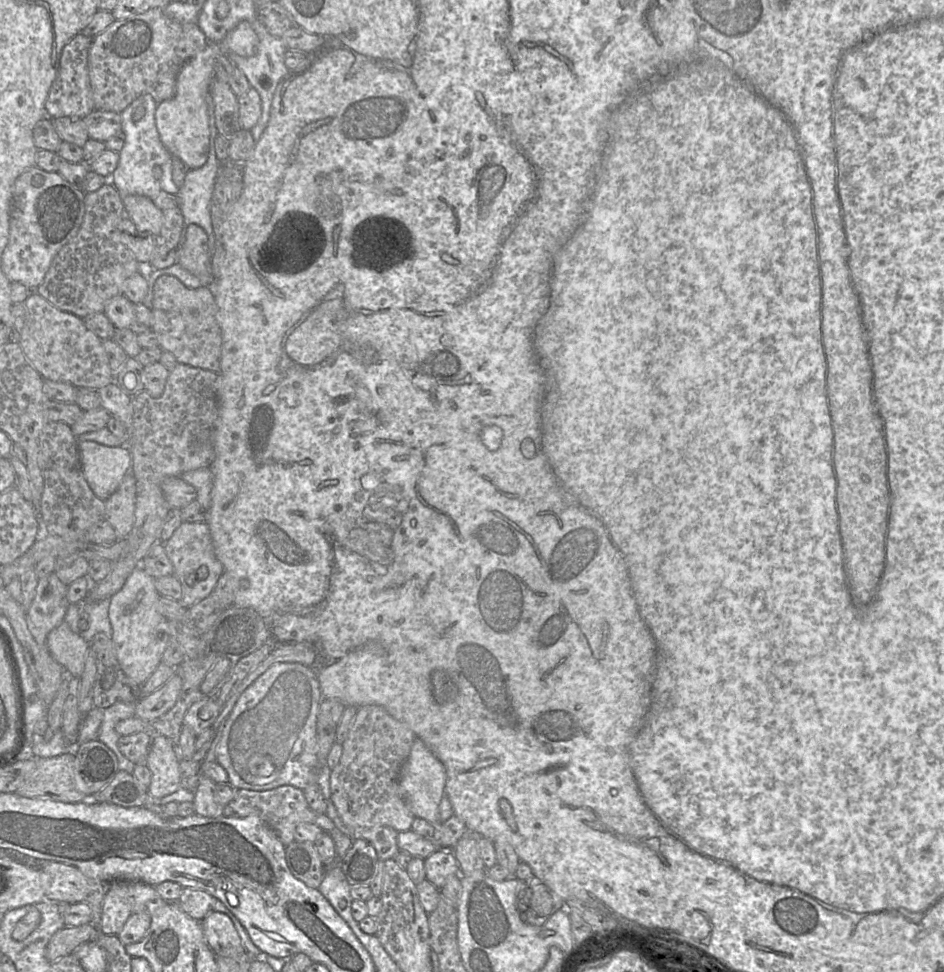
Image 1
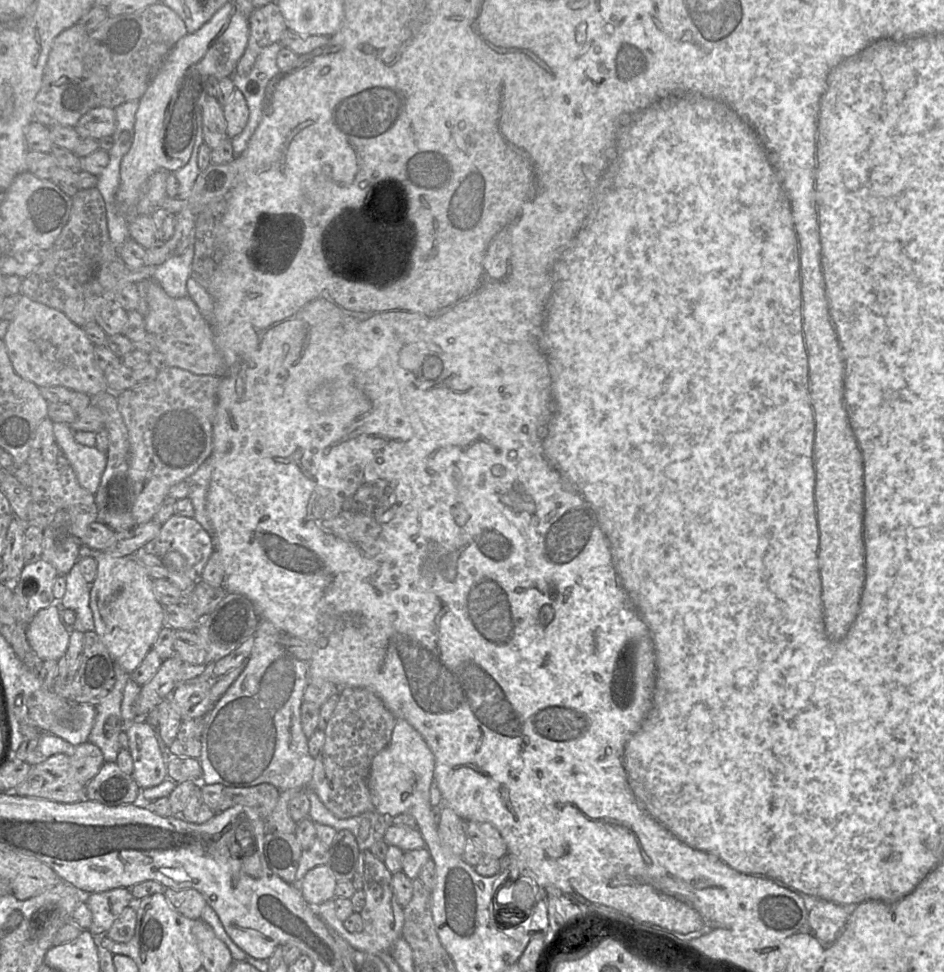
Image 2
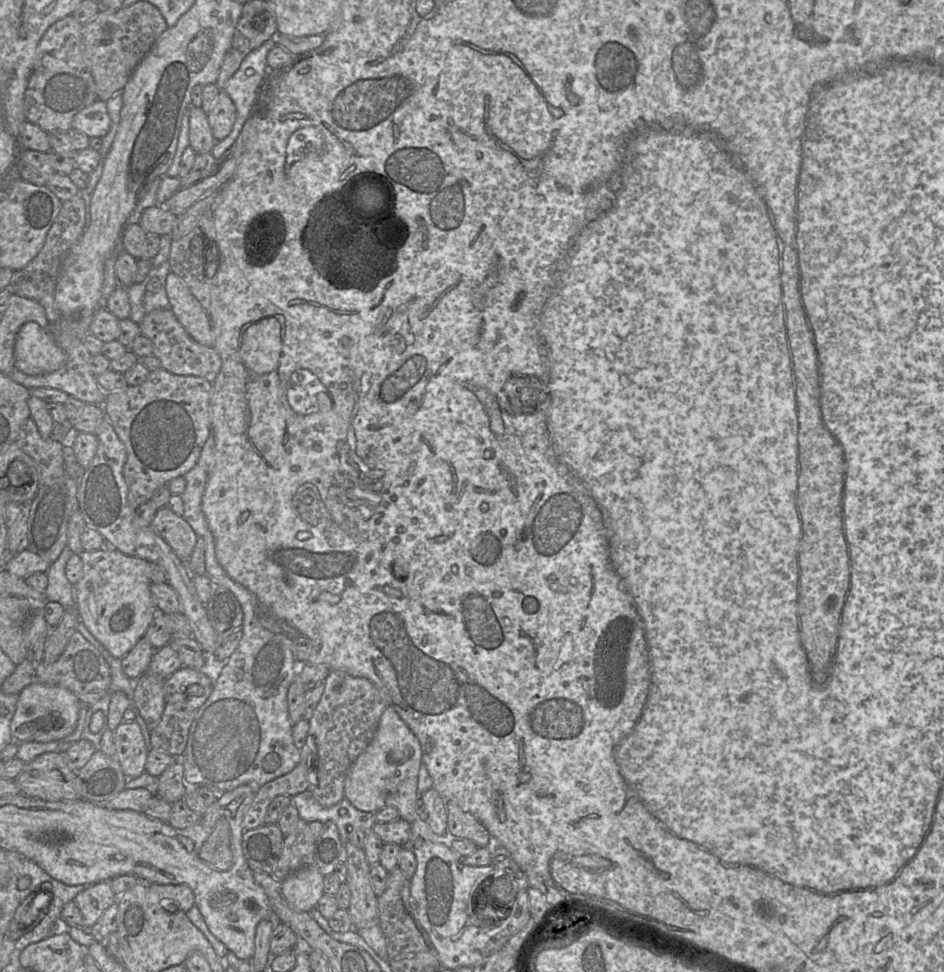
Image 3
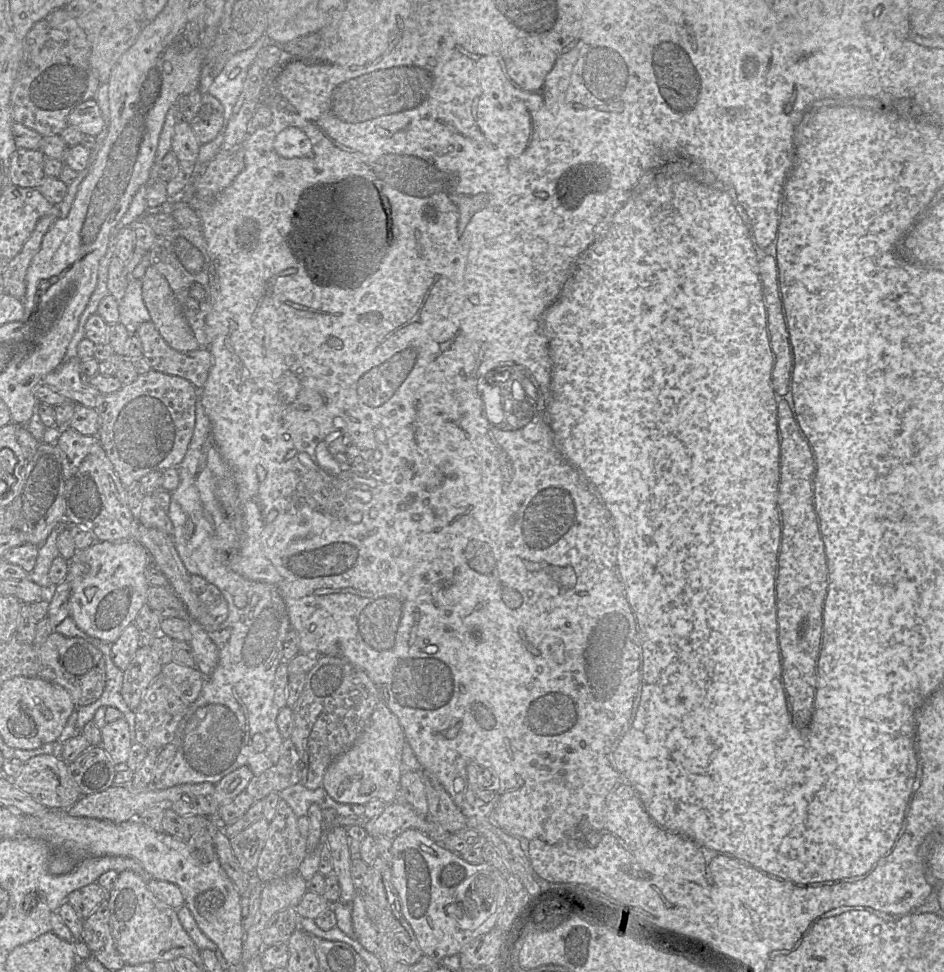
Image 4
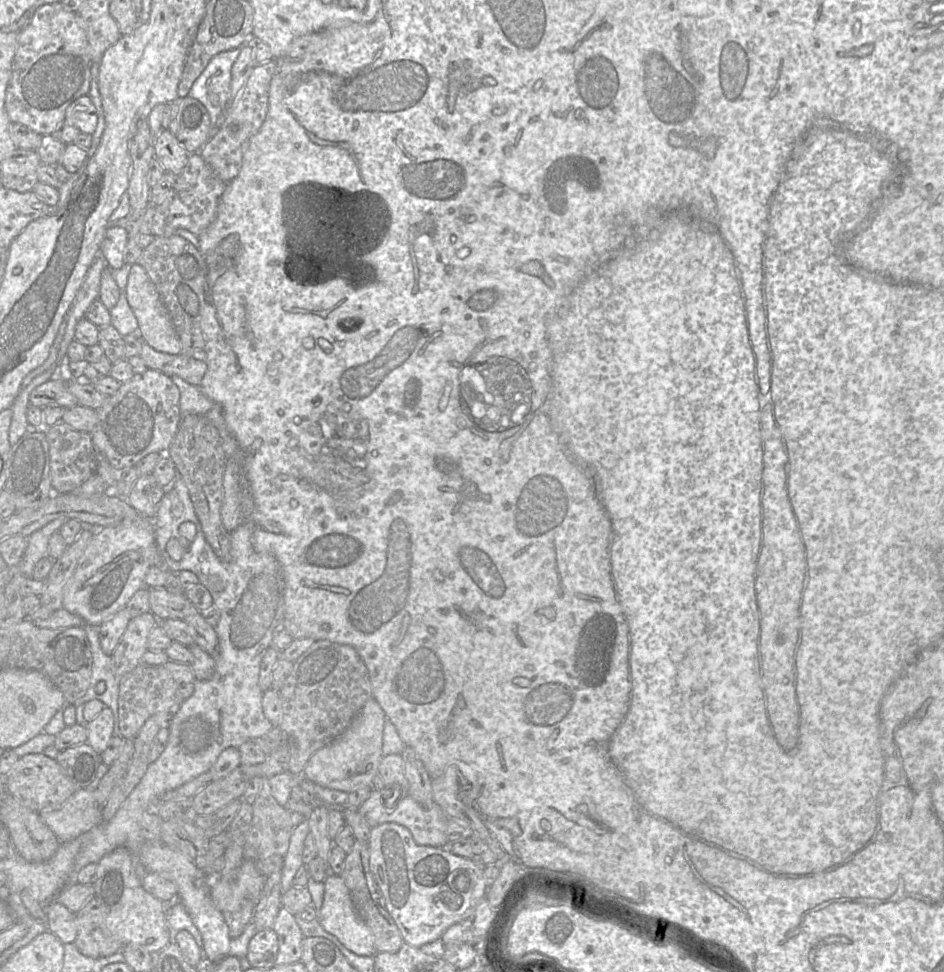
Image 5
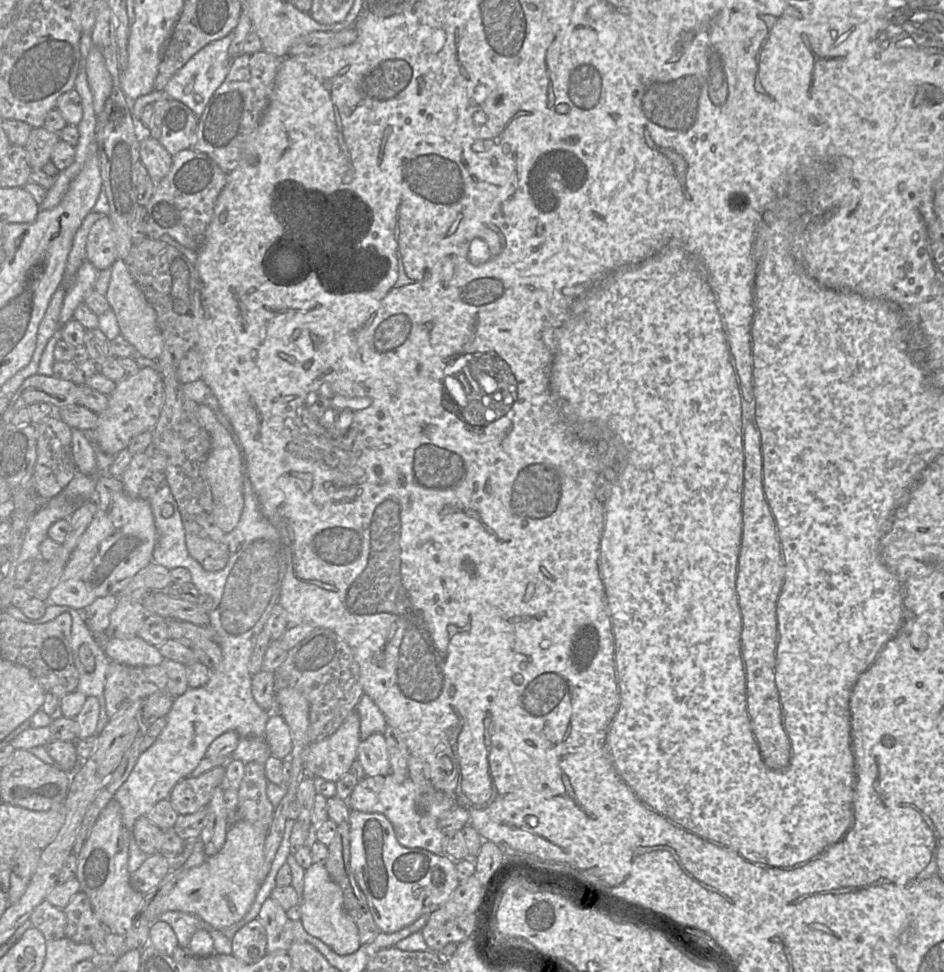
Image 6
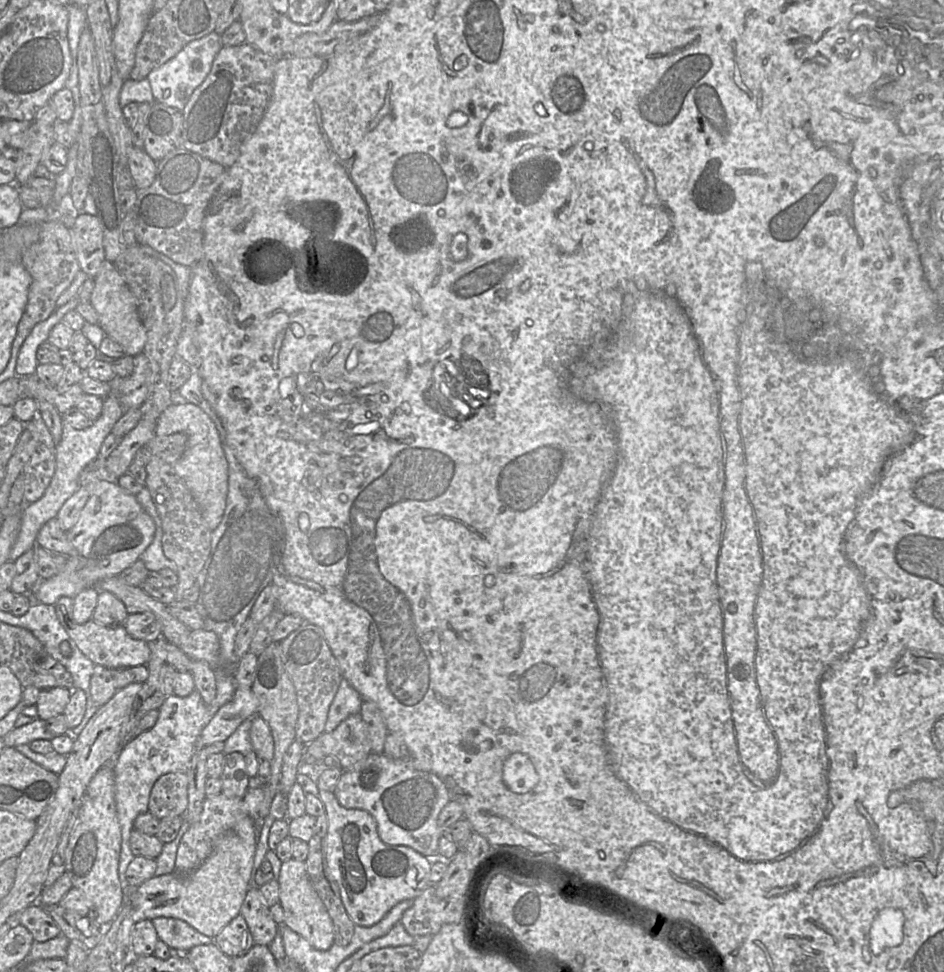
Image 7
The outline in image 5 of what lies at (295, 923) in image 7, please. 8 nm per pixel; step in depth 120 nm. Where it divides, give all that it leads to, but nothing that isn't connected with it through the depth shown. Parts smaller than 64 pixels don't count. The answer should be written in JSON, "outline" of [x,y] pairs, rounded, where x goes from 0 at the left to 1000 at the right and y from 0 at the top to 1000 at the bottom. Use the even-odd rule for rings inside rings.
{"outline":[[[350,899],[342,910],[342,928],[335,947],[374,980],[396,984],[398,976],[394,958],[377,938],[364,905]]]}

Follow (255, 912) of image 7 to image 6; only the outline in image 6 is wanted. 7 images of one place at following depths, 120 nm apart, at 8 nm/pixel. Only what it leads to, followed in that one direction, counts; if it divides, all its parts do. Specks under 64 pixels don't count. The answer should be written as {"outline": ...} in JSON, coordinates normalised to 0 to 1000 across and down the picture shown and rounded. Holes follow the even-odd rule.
{"outline":[[[284,924],[272,942],[283,963],[283,980],[303,981],[311,968],[309,948],[303,937],[290,925]]]}

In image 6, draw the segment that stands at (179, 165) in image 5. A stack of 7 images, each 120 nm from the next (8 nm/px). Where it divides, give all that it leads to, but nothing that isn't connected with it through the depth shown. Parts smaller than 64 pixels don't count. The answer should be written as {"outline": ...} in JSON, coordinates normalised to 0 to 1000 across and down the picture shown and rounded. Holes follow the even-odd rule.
{"outline":[[[159,139],[149,145],[148,164],[162,188],[167,188],[179,177],[182,169],[182,159]]]}

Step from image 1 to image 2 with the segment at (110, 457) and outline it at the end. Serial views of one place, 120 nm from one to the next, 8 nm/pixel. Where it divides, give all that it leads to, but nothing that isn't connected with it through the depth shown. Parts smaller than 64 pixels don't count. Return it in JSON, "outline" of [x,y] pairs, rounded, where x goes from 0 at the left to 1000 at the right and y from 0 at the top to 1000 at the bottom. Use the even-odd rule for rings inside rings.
{"outline":[[[57,435],[58,453],[73,474],[84,499],[100,508],[106,498],[113,477],[112,465],[105,464],[101,459],[84,457],[78,452],[78,443],[74,436]]]}

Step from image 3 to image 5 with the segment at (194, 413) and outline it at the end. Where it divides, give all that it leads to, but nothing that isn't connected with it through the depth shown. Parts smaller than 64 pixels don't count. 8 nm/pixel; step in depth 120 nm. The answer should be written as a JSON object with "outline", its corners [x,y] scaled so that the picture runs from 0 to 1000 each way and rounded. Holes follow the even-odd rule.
{"outline":[[[157,380],[150,385],[143,385],[138,391],[128,394],[124,403],[112,408],[110,416],[103,423],[103,437],[95,445],[106,468],[123,484],[142,480],[160,466],[175,466],[183,454],[193,425],[191,422],[191,401],[182,389],[171,382]]]}

